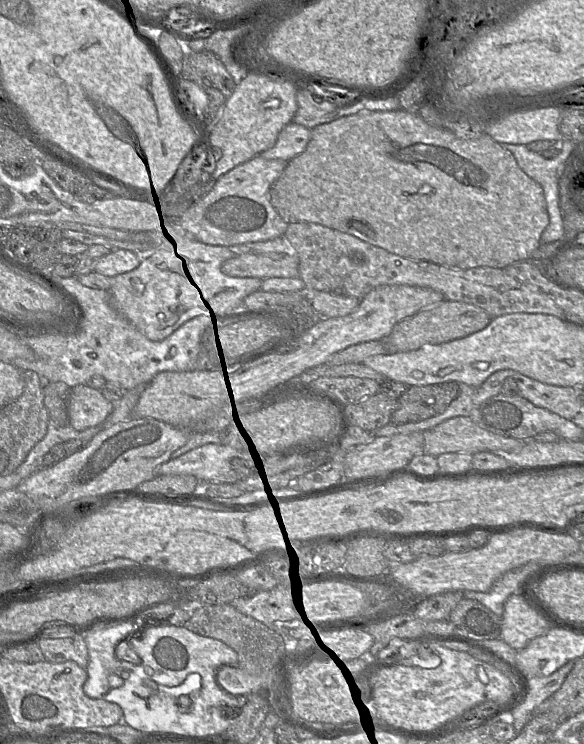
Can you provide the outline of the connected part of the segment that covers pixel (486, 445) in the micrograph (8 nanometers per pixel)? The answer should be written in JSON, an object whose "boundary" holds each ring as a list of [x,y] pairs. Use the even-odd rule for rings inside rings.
{"boundary":[[[468,416],[453,417],[423,433],[422,453],[435,457],[449,452],[520,451],[528,441],[489,432]]]}

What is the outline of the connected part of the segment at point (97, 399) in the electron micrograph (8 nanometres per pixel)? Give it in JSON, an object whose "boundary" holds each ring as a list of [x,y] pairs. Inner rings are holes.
{"boundary":[[[86,384],[71,389],[67,397],[68,425],[79,431],[101,425],[112,410],[113,403]]]}

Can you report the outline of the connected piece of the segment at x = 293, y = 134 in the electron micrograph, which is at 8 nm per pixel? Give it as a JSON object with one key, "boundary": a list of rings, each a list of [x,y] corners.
{"boundary":[[[291,122],[280,132],[275,144],[260,156],[267,160],[290,161],[305,151],[310,139],[310,129]]]}

